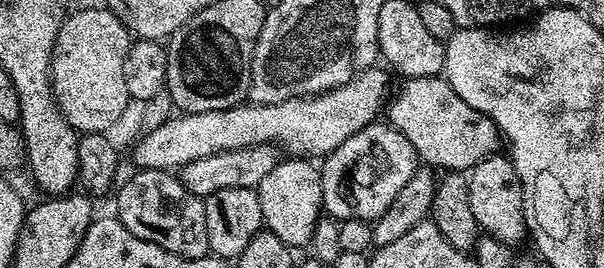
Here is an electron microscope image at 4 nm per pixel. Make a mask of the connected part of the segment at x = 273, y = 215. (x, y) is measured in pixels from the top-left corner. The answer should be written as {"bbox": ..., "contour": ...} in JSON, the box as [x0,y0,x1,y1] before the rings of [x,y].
{"bbox":[258,158,324,249],"contour":[[[283,158],[279,164],[269,173],[266,178],[261,178],[258,186],[259,197],[261,198],[261,214],[266,231],[272,232],[275,240],[287,244],[288,249],[303,248],[311,239],[317,236],[315,227],[317,222],[324,215],[323,207],[323,183],[319,177],[320,169],[315,168],[310,159],[307,158]]]}

